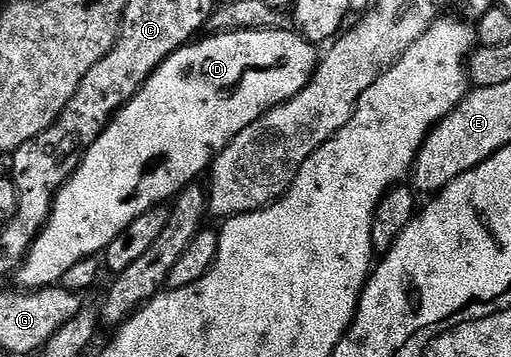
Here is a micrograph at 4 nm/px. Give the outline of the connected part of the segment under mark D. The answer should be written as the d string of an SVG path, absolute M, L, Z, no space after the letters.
M291 29L224 31L221 35L208 34L206 38L174 51L79 160L71 180L57 193L47 224L19 266L17 280L20 288L56 286L77 261L106 252L113 237L117 237L125 225L141 217L141 213L174 200L183 188L196 182L199 174L203 170L204 174L214 164L225 145L229 145L241 129L253 125L253 121L266 111L301 93L315 74L316 44Z

